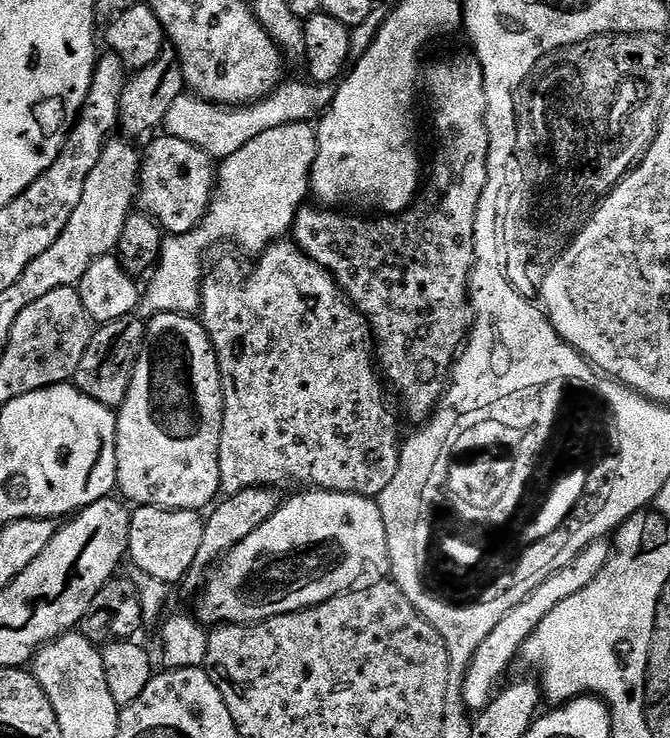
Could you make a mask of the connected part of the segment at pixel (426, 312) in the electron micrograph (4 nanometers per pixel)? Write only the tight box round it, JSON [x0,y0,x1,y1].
[290,54,490,422]

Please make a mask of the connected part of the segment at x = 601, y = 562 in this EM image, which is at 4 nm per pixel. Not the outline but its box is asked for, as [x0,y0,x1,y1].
[464,539,610,714]

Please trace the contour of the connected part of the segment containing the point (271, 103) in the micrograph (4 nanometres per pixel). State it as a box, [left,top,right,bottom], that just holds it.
[163,83,336,162]

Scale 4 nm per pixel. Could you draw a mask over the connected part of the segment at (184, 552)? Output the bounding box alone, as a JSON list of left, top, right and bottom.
[127,507,205,586]

